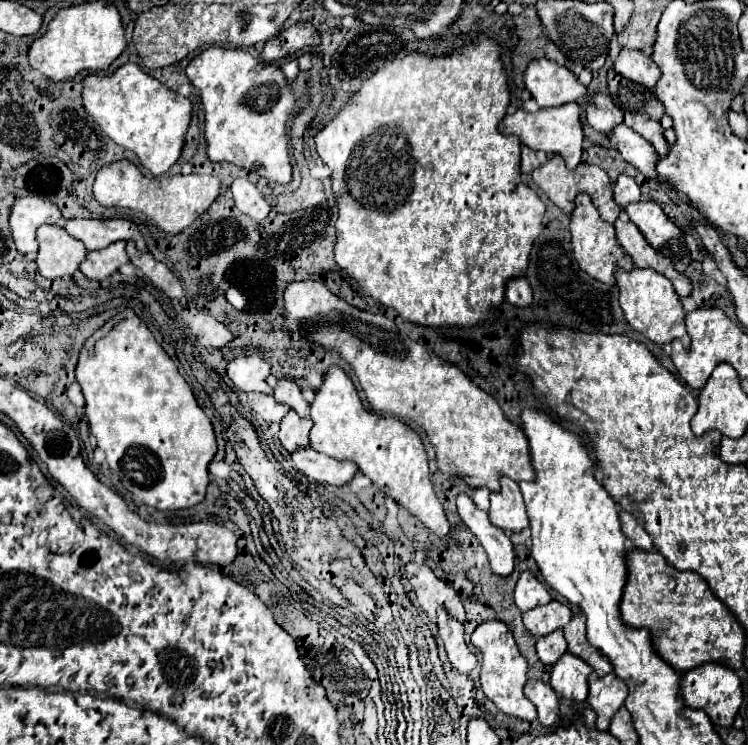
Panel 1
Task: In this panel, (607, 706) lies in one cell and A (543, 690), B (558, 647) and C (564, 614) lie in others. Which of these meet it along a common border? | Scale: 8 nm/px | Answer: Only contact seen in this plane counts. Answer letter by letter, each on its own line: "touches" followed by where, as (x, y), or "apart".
A: apart
B: apart
C: apart

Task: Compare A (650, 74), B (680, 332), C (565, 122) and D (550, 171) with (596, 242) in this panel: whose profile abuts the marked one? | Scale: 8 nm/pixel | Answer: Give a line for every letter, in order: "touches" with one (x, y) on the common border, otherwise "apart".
A: apart
B: touches (621, 269)
C: apart
D: touches (593, 205)

